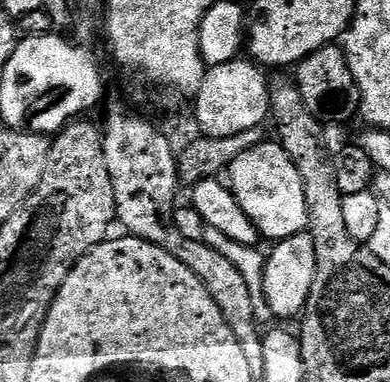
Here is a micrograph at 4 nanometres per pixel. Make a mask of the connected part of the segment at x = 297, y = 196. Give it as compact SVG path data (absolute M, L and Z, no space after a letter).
M267 140L236 156L229 168L228 177L228 186L240 208L253 220L263 239L291 238L307 229L310 208L304 200L304 184L300 180L300 172L296 172L296 164L292 164L281 142Z

